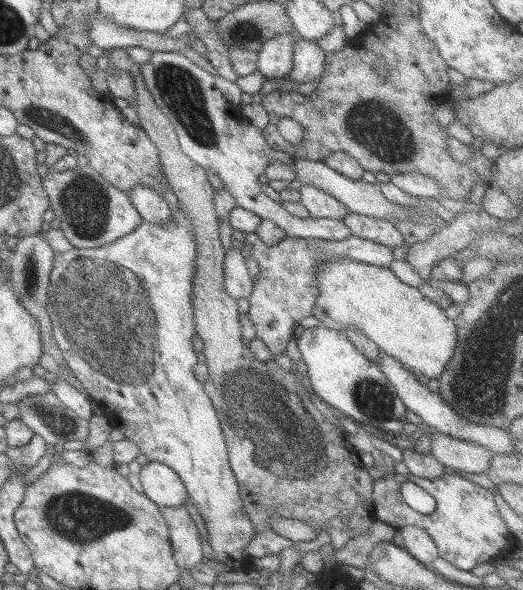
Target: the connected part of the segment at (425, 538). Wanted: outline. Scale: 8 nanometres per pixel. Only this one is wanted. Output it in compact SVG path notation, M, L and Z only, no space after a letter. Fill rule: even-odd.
M417 526L402 527L398 530L404 539L404 548L426 568L430 568L432 561L439 556L439 552L432 537Z

